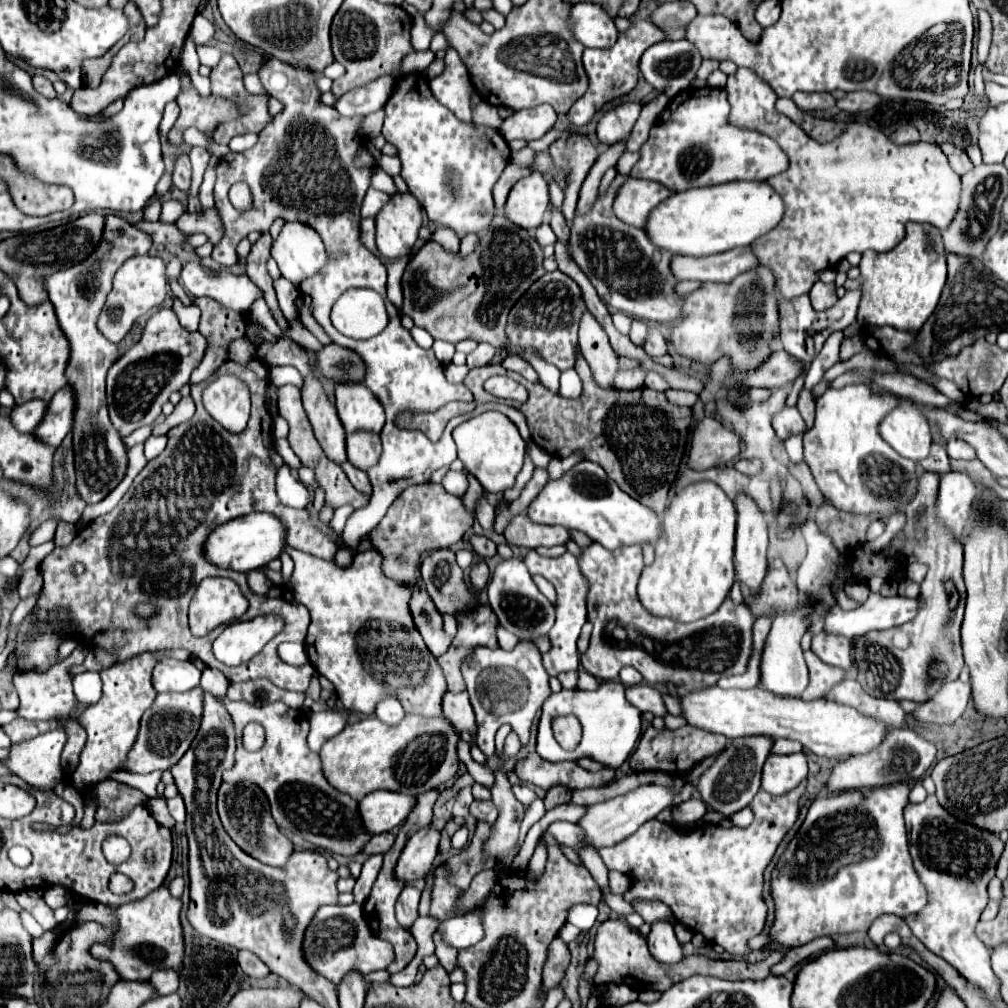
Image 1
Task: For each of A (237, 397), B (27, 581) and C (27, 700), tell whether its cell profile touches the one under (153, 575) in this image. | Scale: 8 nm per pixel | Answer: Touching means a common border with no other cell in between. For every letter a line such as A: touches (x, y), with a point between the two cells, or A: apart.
A: touches (217, 420)
B: touches (42, 577)
C: touches (84, 644)

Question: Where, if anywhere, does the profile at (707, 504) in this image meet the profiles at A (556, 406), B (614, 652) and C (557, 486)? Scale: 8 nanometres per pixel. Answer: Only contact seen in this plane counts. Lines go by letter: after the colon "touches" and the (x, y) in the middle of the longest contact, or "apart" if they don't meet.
A: touches (666, 507)
B: touches (669, 616)
C: touches (658, 531)

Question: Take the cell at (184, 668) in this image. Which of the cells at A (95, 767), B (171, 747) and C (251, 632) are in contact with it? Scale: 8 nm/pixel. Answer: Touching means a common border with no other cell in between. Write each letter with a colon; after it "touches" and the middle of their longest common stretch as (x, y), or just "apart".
A: touches (151, 677)
B: touches (178, 691)
C: apart

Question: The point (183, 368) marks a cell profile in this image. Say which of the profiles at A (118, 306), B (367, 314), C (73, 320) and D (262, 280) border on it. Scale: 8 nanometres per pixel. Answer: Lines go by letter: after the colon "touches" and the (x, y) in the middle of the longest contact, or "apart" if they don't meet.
A: touches (154, 309)
B: apart
C: touches (107, 402)
D: apart

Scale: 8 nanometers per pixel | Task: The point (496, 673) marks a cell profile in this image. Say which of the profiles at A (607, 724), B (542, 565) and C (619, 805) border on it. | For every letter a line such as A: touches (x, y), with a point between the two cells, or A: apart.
A: touches (545, 700)
B: touches (544, 665)
C: apart

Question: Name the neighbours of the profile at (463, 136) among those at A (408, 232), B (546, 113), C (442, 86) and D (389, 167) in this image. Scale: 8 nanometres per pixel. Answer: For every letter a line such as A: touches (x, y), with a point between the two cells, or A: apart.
A: touches (418, 202)
B: touches (502, 135)
C: touches (446, 105)
D: touches (399, 164)

